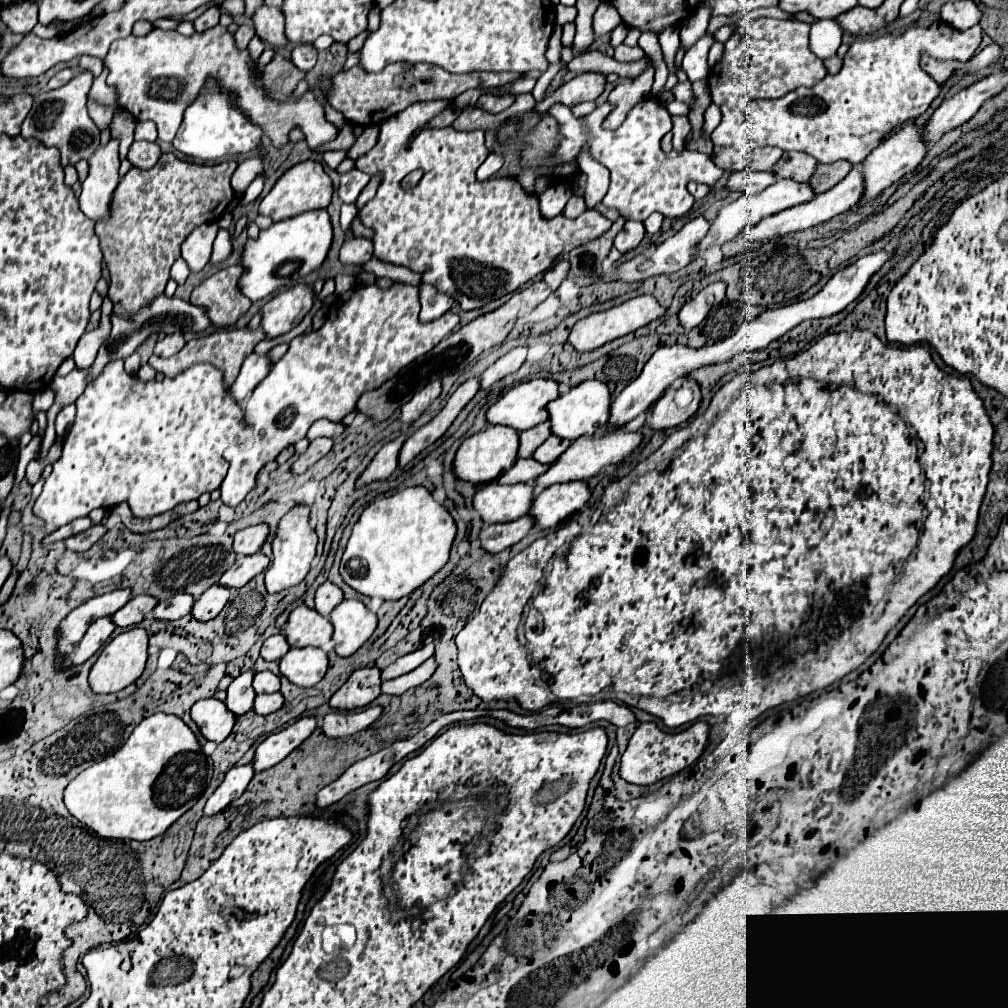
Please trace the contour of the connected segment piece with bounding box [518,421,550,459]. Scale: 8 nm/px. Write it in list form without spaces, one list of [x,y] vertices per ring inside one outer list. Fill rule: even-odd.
[[[548,421],[532,427],[532,429],[526,429],[524,433],[520,433],[520,445],[518,445],[518,457],[526,459],[526,457],[532,457],[532,453],[536,451],[538,445],[542,445],[546,439],[548,439]]]

